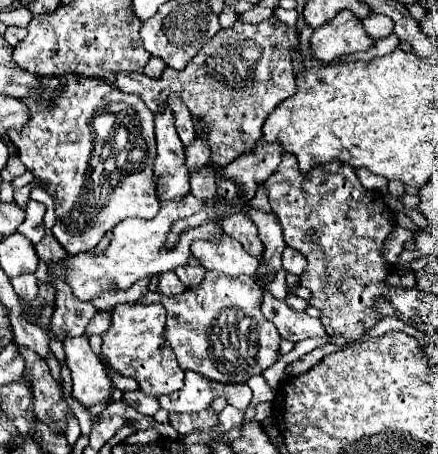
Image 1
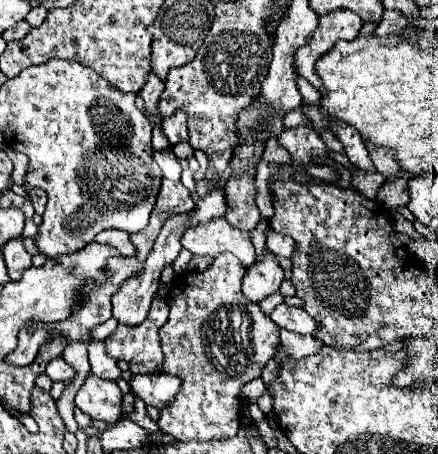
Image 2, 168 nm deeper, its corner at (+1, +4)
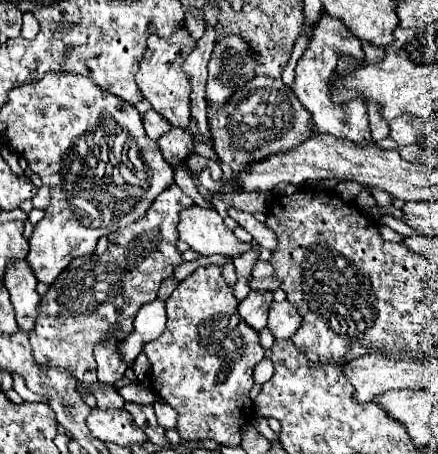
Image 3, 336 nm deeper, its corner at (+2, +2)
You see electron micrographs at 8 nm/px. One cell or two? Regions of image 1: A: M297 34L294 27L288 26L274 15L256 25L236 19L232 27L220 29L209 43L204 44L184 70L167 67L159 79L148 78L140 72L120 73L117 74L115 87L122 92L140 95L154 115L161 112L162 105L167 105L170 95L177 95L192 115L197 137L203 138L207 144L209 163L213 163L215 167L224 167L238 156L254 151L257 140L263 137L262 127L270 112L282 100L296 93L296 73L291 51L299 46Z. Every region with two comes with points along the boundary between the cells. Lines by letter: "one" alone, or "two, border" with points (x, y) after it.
A: one

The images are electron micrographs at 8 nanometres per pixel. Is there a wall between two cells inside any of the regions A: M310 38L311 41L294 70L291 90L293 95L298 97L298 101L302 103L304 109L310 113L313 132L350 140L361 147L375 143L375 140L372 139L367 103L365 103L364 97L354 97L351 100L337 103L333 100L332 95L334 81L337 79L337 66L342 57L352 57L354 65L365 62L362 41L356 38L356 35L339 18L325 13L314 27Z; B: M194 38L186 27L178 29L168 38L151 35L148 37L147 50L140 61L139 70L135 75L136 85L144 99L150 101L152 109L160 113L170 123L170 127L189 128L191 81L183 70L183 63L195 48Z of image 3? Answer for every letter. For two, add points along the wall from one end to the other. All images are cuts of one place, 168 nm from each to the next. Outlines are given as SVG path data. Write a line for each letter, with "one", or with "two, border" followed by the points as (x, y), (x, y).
A: one
B: one

